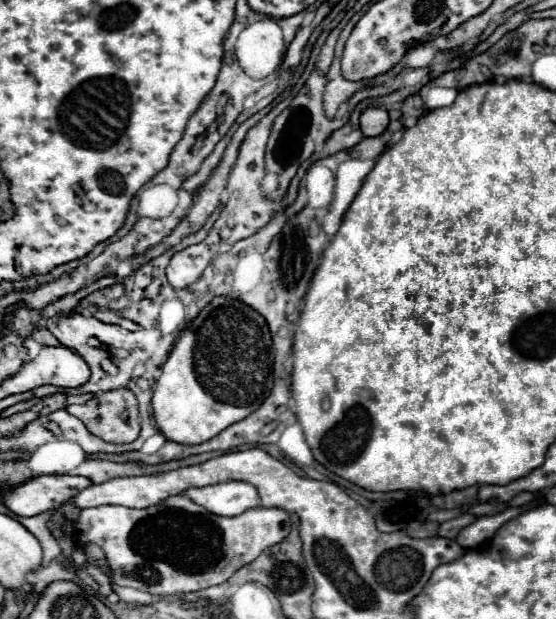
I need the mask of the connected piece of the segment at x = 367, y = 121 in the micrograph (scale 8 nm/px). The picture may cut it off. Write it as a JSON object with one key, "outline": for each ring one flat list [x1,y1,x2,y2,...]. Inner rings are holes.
{"outline":[[375,106,363,110,363,114,361,114,361,132,363,132,363,136,367,136,367,138,379,136,387,130,387,126,389,126,387,110,375,108]]}

